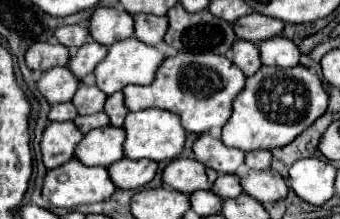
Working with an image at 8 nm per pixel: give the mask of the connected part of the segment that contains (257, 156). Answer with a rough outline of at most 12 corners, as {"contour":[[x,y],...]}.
{"contour":[[253,150],[245,164],[251,170],[271,166],[269,150]]}

